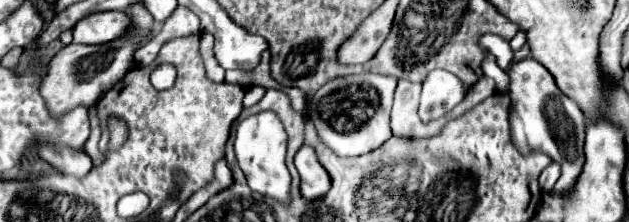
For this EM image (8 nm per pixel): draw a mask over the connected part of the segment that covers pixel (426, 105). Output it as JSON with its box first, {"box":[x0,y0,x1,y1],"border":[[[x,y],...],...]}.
{"box":[419,69,465,123],"border":[[[443,69],[431,71],[423,81],[419,117],[423,123],[447,115],[465,97],[463,81]]]}

